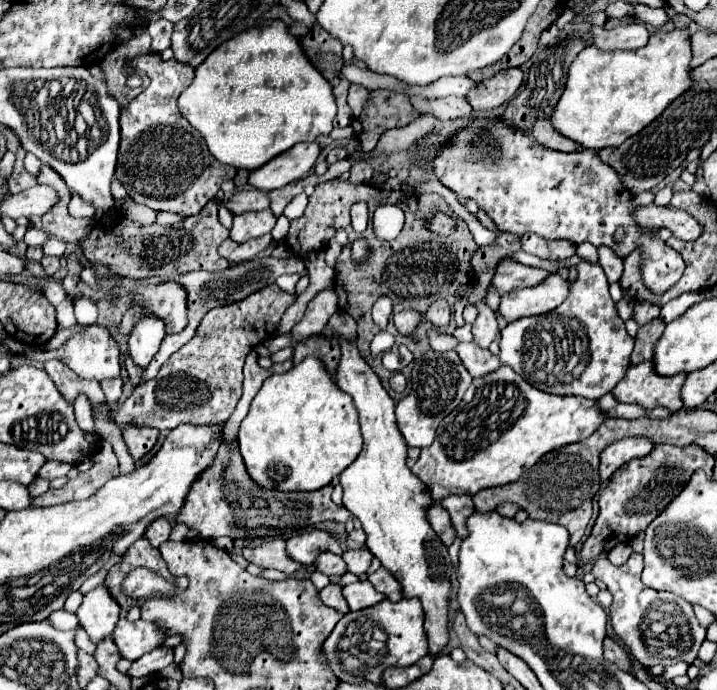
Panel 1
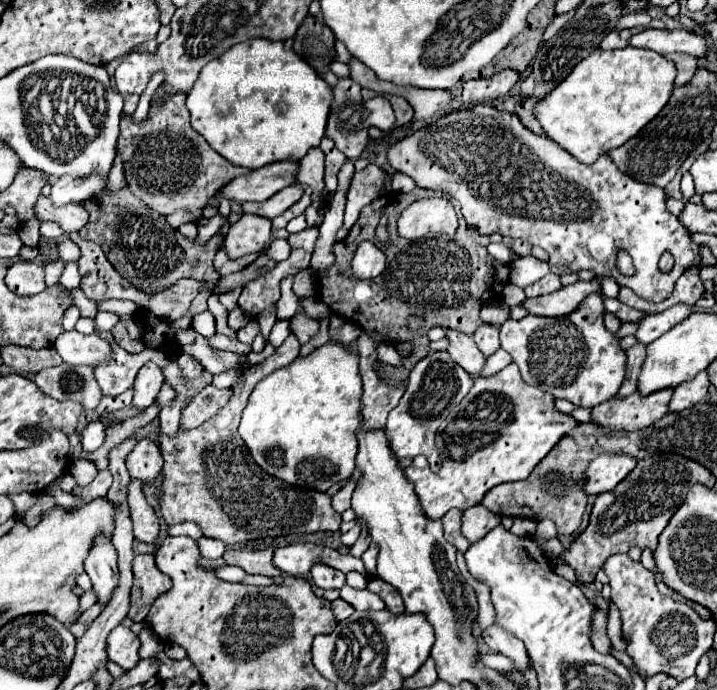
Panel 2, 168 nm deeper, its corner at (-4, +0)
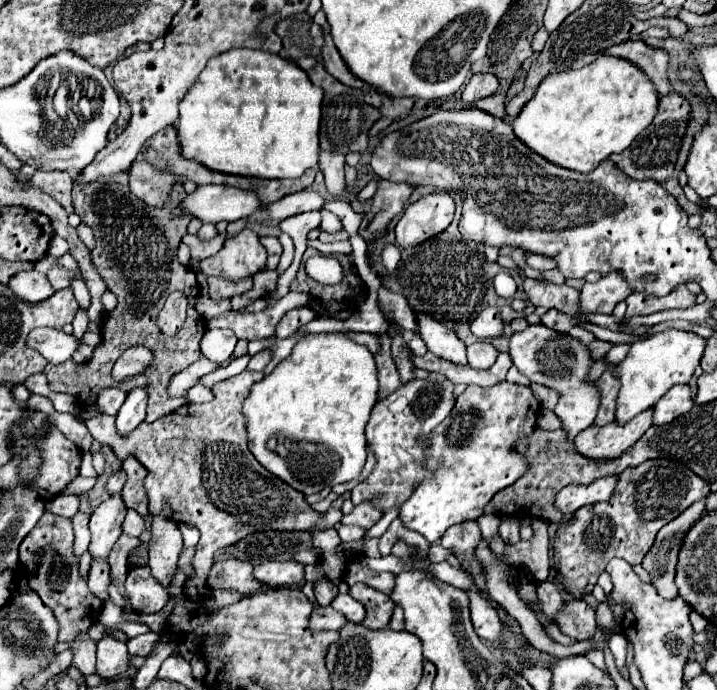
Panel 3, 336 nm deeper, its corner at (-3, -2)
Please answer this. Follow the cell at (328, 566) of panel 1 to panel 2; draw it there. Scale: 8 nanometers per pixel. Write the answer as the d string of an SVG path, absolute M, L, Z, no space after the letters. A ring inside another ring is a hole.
M315 564L311 568L311 576L319 588L341 588L345 584L345 574L339 574L339 570L327 566L327 564Z

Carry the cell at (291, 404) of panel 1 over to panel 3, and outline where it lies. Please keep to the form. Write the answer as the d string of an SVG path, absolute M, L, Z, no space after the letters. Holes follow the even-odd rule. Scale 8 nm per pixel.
M306 334L270 376L252 386L244 402L250 452L266 470L302 494L318 494L326 486L348 482L360 474L366 462L364 426L376 400L378 370L366 346L352 342L346 334Z

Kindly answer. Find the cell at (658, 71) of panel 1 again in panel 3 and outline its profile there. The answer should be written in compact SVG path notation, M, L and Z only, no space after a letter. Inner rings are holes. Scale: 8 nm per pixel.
M600 56L580 70L550 74L510 122L518 140L538 156L588 174L614 152L628 148L656 116L658 92L628 60Z

